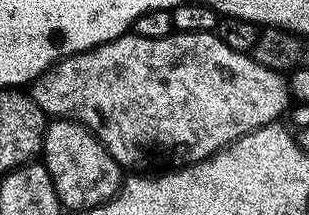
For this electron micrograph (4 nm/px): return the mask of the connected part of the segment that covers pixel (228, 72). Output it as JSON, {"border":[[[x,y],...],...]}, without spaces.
{"border":[[[172,31],[163,38],[143,38],[136,35],[124,35],[113,39],[109,43],[99,45],[95,49],[86,49],[84,53],[75,53],[72,57],[65,57],[58,61],[55,66],[48,69],[46,73],[36,80],[29,89],[29,96],[35,100],[37,107],[41,107],[44,114],[55,119],[78,119],[98,137],[99,142],[113,155],[113,159],[120,167],[128,167],[135,161],[135,153],[142,149],[151,149],[156,145],[159,149],[171,149],[173,156],[179,163],[190,163],[192,161],[204,161],[211,157],[219,149],[223,149],[238,137],[260,129],[263,125],[278,122],[279,117],[284,116],[289,105],[289,89],[286,84],[279,82],[280,74],[273,69],[266,69],[261,63],[255,61],[254,56],[238,53],[229,47],[214,32],[209,33],[181,33]]]}

